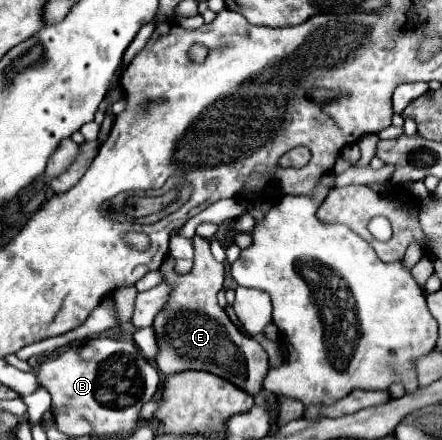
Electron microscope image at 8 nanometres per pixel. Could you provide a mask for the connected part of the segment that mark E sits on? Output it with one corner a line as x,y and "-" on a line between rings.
195,235
195,265
187,275
177,275
173,271
175,261
167,257
161,265
161,273
165,281
171,283
175,289
165,305
165,309
155,317
155,333
159,341
159,355
157,367
161,373
171,375
185,369
201,369
215,373
239,389
245,389
249,395
259,395
263,389
263,381
269,373
269,359
263,347
251,339
249,335
241,333
227,313
217,303
217,293
223,287
225,279
225,265
215,261
209,249
209,241

